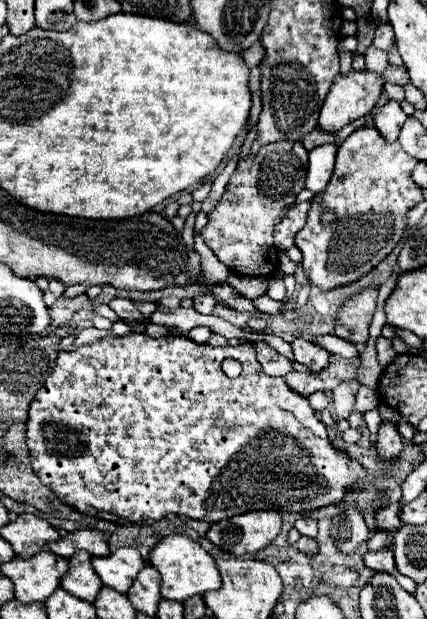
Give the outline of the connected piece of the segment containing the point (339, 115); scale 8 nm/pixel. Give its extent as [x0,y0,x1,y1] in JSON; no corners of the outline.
[318,69,384,133]

